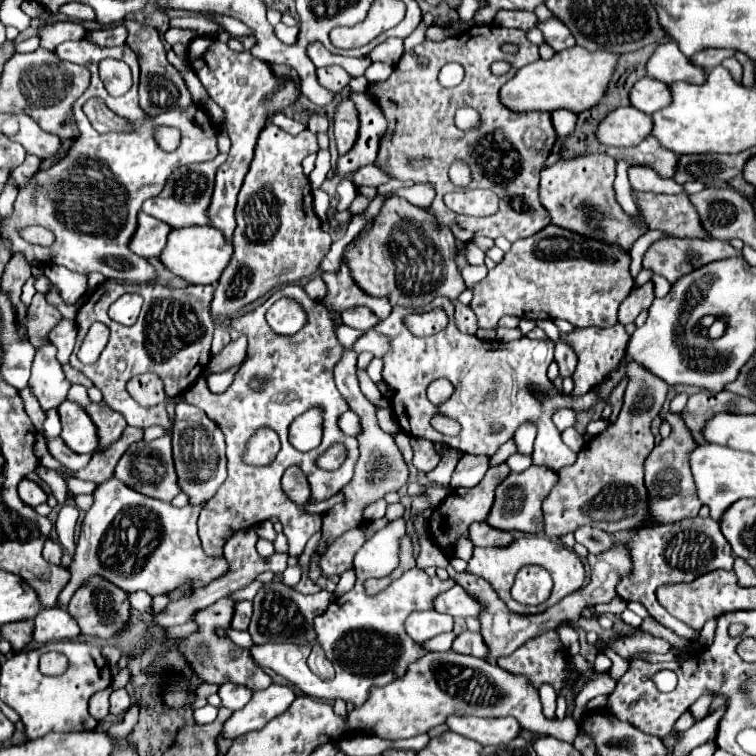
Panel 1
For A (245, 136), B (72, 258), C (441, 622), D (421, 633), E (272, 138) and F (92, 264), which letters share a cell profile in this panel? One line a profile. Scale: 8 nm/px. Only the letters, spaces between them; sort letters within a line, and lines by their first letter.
A
B F
C D
E

